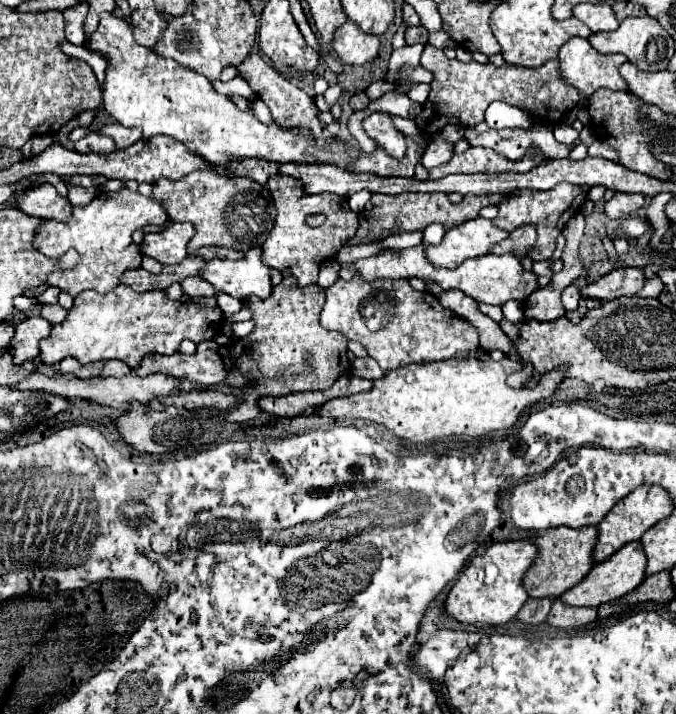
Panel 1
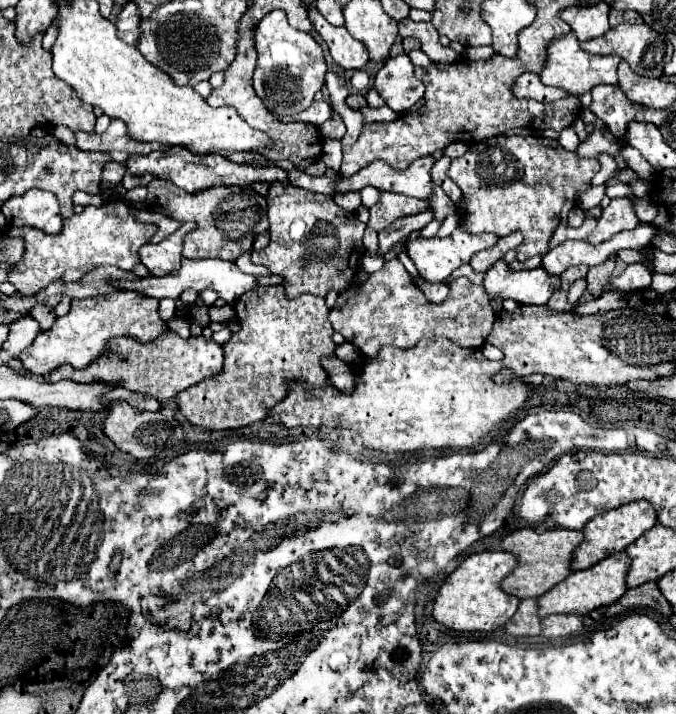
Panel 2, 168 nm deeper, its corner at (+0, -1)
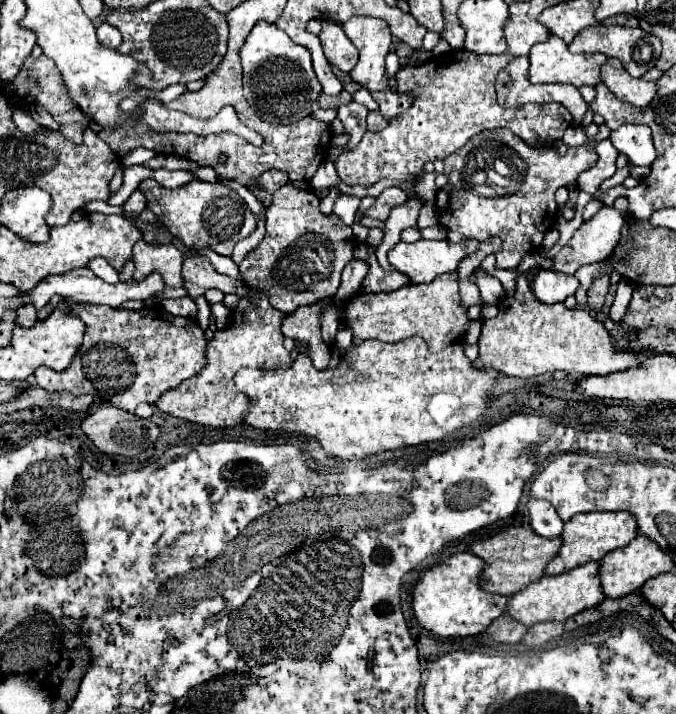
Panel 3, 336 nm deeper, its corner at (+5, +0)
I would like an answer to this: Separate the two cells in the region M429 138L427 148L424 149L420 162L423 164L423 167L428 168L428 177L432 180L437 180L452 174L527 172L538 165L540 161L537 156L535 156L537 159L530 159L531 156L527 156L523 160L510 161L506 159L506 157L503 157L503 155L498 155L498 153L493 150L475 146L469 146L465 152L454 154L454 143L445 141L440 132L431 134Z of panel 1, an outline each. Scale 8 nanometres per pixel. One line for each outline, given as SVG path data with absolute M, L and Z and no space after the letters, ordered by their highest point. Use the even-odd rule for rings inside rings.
M440 132L431 134L429 138L427 148L424 149L420 160L422 166L434 168L448 163L454 155L454 143L445 141Z
M469 146L465 152L454 154L448 163L428 168L428 177L437 180L452 174L527 172L538 165L540 161L537 156L535 156L537 159L530 159L530 157L510 161L493 150Z

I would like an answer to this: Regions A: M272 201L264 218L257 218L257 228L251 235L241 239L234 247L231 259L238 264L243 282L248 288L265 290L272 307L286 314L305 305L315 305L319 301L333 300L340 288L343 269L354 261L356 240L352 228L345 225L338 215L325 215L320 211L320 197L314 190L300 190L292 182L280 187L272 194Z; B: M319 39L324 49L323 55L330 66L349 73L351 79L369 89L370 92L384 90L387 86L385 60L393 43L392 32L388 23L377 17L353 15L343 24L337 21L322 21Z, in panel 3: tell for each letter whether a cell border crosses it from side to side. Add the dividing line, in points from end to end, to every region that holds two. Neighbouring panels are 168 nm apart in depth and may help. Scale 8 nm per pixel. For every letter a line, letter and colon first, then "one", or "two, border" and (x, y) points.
A: two, border (264, 218), (265, 232), (263, 239), (241, 259), (239, 264)
B: two, border (342, 24), (341, 27), (345, 36), (358, 52), (358, 59), (349, 73)

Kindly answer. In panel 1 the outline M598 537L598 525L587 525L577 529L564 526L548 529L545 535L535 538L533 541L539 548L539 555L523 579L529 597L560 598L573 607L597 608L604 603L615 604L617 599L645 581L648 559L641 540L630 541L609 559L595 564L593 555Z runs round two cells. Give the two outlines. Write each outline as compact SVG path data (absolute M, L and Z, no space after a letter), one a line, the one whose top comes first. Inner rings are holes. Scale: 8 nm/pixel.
M587 525L577 529L564 526L548 529L545 535L535 538L533 541L539 548L539 555L523 579L529 597L554 600L576 586L595 565L593 555L598 537L598 525Z
M641 540L630 541L621 547L619 551L613 553L609 559L604 559L601 563L596 563L591 568L588 575L581 579L576 586L565 591L561 596L561 601L573 607L599 607L604 603L616 603L624 595L635 590L647 577L647 555L643 550Z

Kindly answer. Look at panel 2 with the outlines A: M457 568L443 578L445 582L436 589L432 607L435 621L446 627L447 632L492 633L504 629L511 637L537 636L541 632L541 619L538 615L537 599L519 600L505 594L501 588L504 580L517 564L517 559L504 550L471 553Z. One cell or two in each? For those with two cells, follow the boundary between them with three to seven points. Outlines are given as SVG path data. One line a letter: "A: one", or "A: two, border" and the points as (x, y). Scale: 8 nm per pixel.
A: two, border (520, 600), (512, 616), (503, 627)

